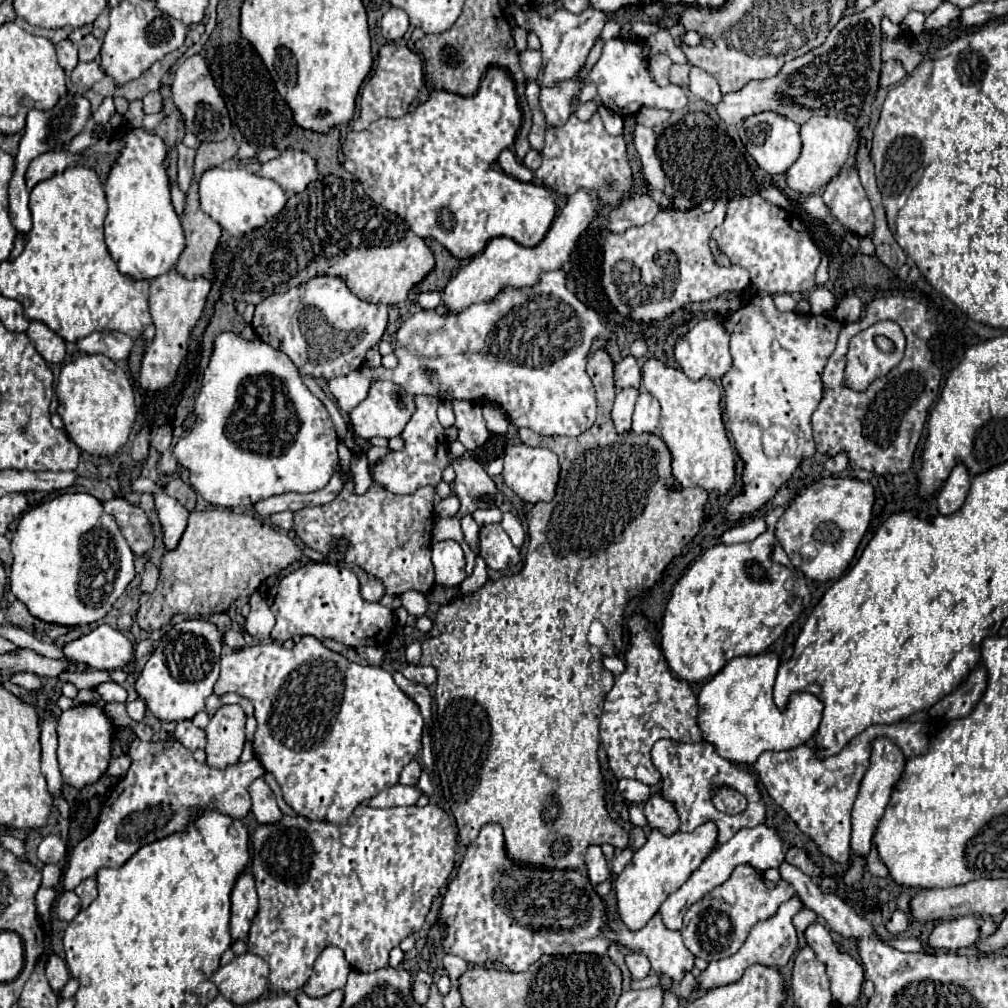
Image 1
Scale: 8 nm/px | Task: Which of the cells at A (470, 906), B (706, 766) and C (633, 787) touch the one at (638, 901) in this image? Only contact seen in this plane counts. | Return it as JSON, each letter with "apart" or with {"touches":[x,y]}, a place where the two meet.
{"A":{"touches":[629,927]},"B":{"touches":[701,824]},"C":"apart"}

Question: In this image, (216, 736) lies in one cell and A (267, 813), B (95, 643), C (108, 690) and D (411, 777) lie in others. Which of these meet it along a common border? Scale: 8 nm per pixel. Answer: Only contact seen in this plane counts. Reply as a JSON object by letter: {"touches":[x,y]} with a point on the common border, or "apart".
{"A":"apart","B":"apart","C":"apart","D":"apart"}

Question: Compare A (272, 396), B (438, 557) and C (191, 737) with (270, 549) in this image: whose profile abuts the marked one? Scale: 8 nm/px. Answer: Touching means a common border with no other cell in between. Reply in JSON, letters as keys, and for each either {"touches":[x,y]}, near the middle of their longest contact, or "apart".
{"A":{"touches":[227,508]},"B":"apart","C":"apart"}

